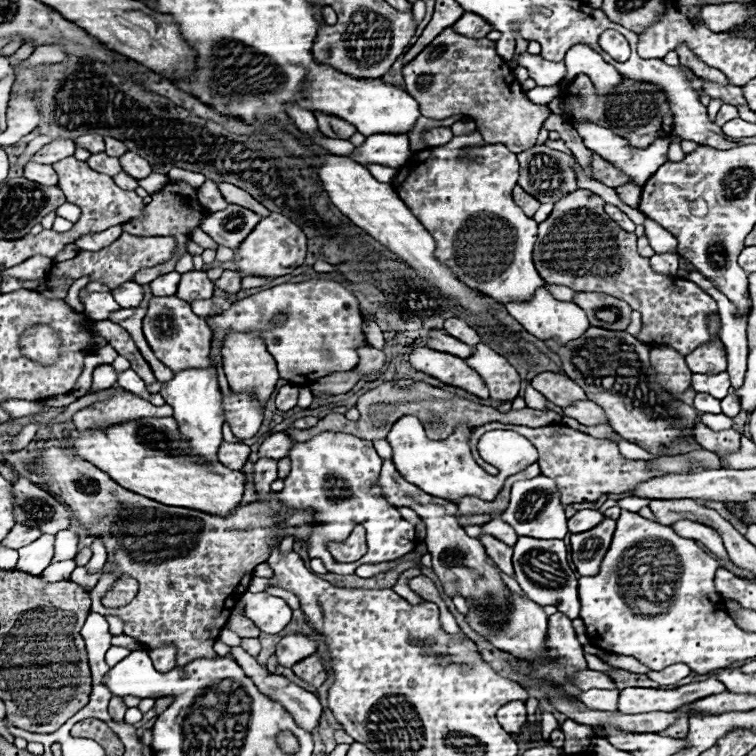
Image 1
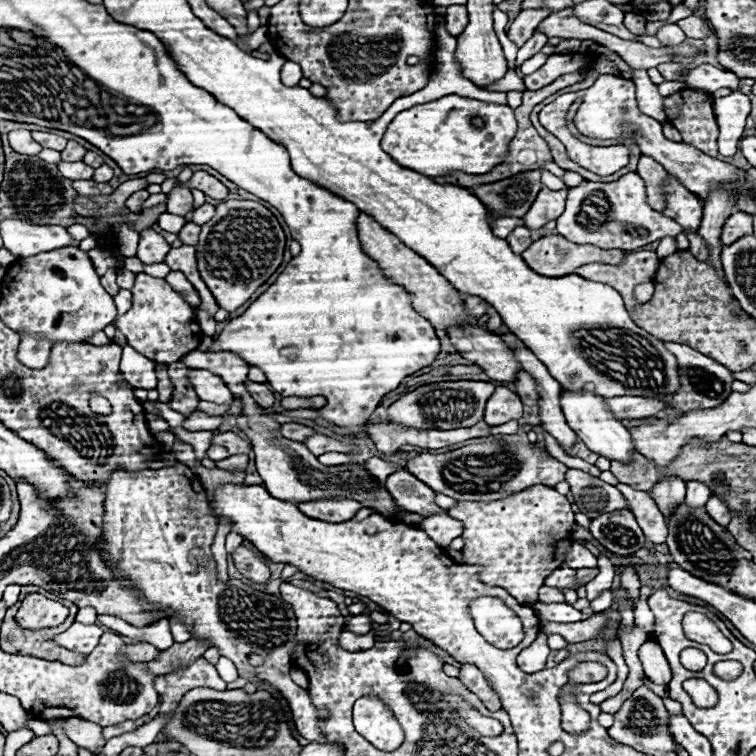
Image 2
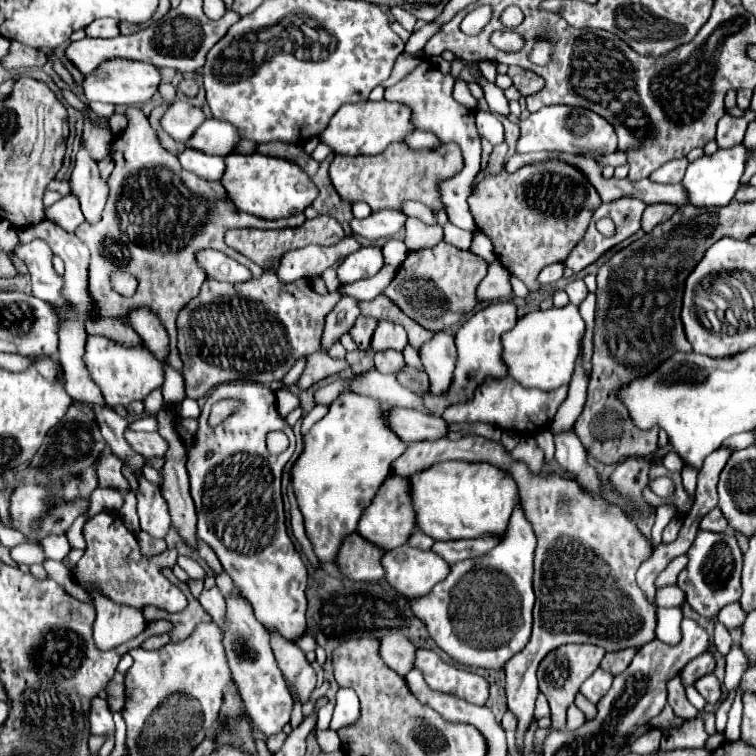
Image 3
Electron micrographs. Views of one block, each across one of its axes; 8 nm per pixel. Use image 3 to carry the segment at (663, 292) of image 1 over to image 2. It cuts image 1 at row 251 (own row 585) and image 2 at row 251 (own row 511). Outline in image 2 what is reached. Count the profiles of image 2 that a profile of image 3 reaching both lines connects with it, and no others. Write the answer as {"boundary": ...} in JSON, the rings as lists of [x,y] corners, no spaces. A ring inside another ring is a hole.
{"boundary":[[[544,236],[530,244],[522,252],[526,264],[542,276],[568,276],[574,268],[590,262],[620,264],[626,252],[622,250],[602,250],[590,244],[572,244],[562,236]]]}

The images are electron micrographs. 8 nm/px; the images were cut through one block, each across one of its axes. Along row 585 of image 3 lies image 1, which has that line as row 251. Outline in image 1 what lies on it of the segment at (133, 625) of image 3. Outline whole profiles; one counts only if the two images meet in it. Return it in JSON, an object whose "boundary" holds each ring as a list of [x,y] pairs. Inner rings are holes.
{"boundary":[[[122,224],[112,226],[112,228],[106,228],[104,232],[84,234],[84,236],[80,236],[80,238],[78,238],[74,244],[76,244],[80,250],[96,252],[96,250],[106,248],[106,244],[112,244],[114,240],[118,240],[118,236],[120,236],[120,234],[122,234]]]}

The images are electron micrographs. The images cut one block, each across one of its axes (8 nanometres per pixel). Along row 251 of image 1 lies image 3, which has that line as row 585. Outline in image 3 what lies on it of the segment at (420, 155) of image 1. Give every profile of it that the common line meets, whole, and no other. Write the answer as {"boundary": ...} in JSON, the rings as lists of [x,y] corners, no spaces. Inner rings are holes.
{"boundary":[[[519,503],[500,544],[486,556],[450,566],[448,576],[424,598],[410,600],[412,614],[428,628],[430,638],[458,664],[498,670],[518,654],[532,630],[532,572],[536,536]]]}

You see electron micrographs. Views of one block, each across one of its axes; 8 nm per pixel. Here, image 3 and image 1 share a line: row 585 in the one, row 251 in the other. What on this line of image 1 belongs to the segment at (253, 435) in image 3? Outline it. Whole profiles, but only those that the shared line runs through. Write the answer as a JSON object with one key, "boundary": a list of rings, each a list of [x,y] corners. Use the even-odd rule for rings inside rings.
{"boundary":[[[272,212],[268,218],[262,218],[254,230],[242,240],[236,248],[232,262],[236,264],[236,272],[242,276],[264,276],[264,278],[278,278],[291,274],[293,268],[282,267],[282,264],[300,266],[306,258],[306,236],[304,232],[286,216]]]}

